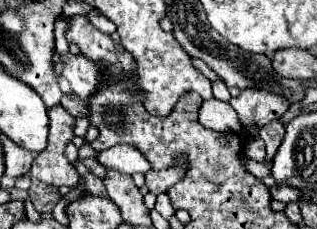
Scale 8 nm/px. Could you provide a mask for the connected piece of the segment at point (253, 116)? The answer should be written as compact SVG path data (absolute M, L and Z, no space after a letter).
M241 91L239 97L233 97L229 105L237 111L241 125L267 125L273 119L279 119L289 109L289 99L283 95L273 95L273 91Z

